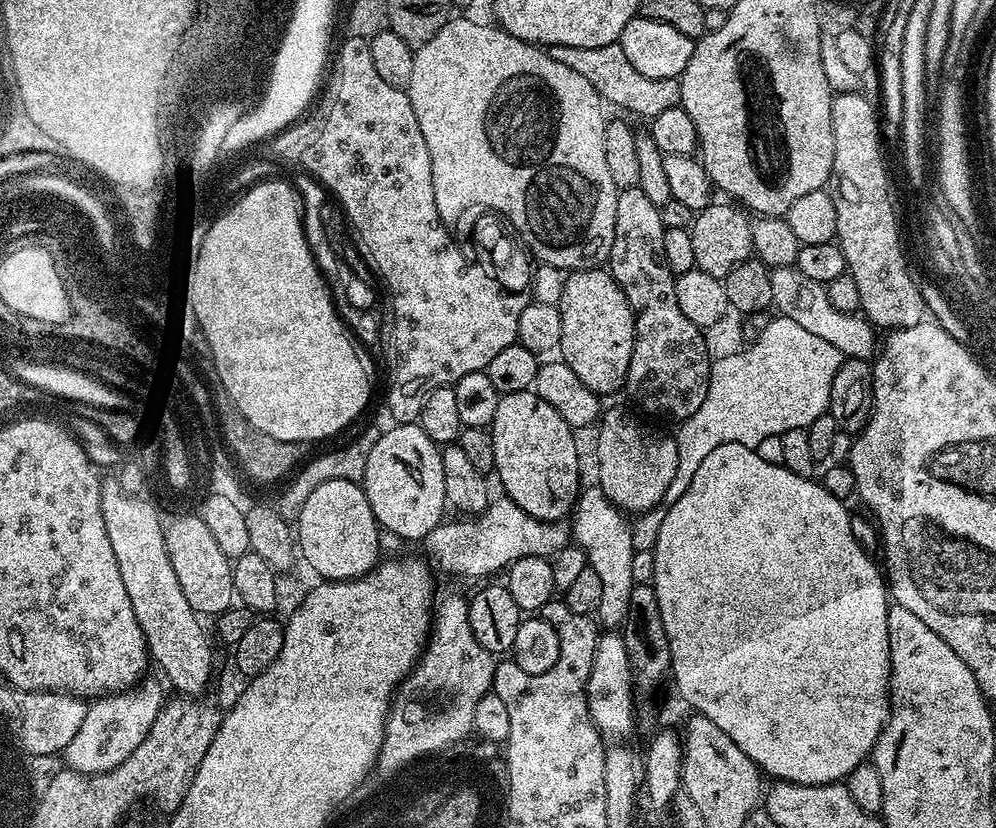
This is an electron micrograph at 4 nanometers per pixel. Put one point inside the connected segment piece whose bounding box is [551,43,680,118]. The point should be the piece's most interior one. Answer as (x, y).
(605, 67)

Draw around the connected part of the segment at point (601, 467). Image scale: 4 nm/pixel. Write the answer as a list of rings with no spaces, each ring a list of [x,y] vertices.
[[[620,406],[610,409],[607,407],[601,413],[598,423],[602,425],[602,436],[595,452],[598,487],[610,498],[613,505],[625,513],[641,514],[657,507],[664,499],[666,488],[674,479],[674,470],[678,470],[678,446],[673,435],[646,424]]]

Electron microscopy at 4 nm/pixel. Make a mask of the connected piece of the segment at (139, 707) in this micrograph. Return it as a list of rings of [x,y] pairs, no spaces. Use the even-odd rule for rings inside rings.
[[[147,680],[131,690],[105,694],[87,705],[85,721],[70,739],[72,746],[65,746],[63,750],[72,764],[88,771],[109,765],[118,767],[131,752],[138,750],[138,742],[142,742],[150,726],[154,726],[154,718],[158,718],[166,699],[166,693],[154,681]]]

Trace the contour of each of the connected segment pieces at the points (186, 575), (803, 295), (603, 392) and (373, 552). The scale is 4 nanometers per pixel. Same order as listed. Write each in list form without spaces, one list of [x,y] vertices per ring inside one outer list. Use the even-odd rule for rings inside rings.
[[[199,514],[180,516],[172,525],[167,525],[164,528],[164,541],[170,566],[174,566],[174,575],[178,577],[178,586],[182,586],[186,602],[190,602],[197,614],[216,618],[233,607],[232,565],[228,556],[222,554],[218,542],[214,542],[206,522],[202,522]]]
[[[773,268],[770,271],[770,288],[775,311],[781,316],[790,318],[802,326],[810,334],[822,338],[830,346],[834,346],[844,358],[868,358],[877,351],[877,333],[873,325],[863,315],[843,312],[830,302],[828,289],[825,285],[814,282],[814,278],[806,278],[800,269]],[[873,351],[873,352],[872,352]],[[872,352],[872,353],[871,353]]]
[[[600,266],[573,271],[564,281],[558,307],[562,318],[559,359],[600,398],[606,398],[619,388],[621,391],[630,370],[636,319],[612,273]]]
[[[355,480],[322,482],[306,498],[294,521],[294,540],[304,560],[325,581],[354,580],[371,572],[381,559],[382,529],[370,510],[363,487]]]

